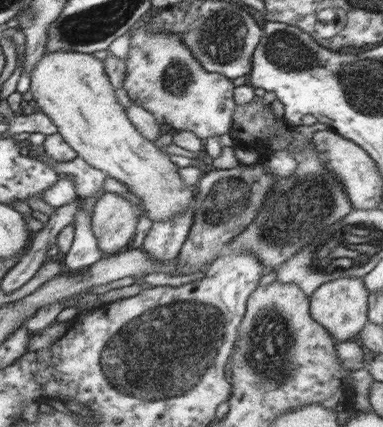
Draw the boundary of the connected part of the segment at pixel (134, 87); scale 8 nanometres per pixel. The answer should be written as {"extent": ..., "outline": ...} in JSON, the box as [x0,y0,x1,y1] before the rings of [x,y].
{"extent":[122,23,236,139],"outline":[[[147,23],[140,25],[130,37],[123,62],[122,88],[128,99],[151,113],[158,123],[166,123],[178,131],[191,131],[200,139],[230,133],[236,107],[231,80],[202,68],[175,34],[156,34],[147,29]]]}

